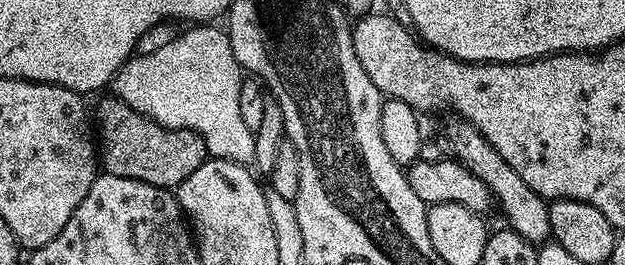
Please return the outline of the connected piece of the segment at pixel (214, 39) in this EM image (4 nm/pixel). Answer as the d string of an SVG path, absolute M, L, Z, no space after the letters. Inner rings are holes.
M172 20L155 23L137 40L137 54L113 76L111 93L166 129L197 132L210 158L249 167L255 155L255 139L254 130L243 123L239 112L243 66L231 51L228 32L215 26L197 23L177 37L178 26Z

